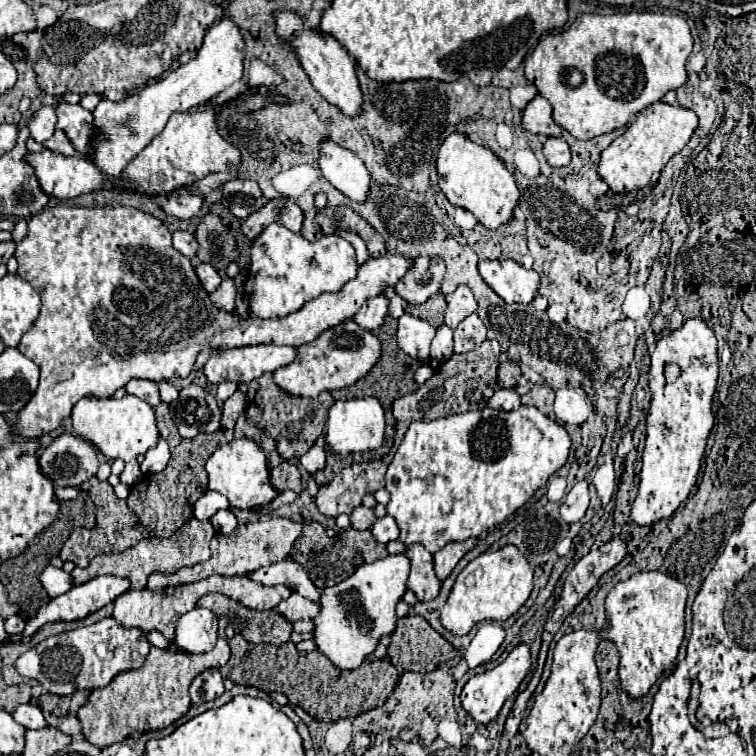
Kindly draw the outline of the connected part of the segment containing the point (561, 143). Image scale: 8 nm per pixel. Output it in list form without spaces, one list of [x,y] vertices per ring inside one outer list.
[[[547,138],[543,144],[543,154],[551,166],[567,166],[571,162],[569,146],[563,138]]]

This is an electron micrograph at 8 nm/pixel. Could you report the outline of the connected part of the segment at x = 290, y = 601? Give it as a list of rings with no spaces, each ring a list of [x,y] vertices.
[[[293,592],[287,600],[279,602],[277,610],[291,622],[295,620],[305,620],[305,618],[315,618],[315,614],[319,614],[319,606],[307,598],[303,598],[301,594]]]

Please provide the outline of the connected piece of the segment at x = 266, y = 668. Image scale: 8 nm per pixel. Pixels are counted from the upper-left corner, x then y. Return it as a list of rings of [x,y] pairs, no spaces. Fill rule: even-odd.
[[[235,612],[219,617],[218,635],[225,636],[226,625],[231,625],[237,630],[235,630],[233,638],[228,640],[229,646],[231,646],[231,660],[229,660],[229,664],[225,664],[219,669],[222,677],[233,680],[235,684],[251,684],[263,692],[283,692],[289,698],[291,706],[301,706],[309,716],[313,716],[319,722],[335,722],[339,718],[357,718],[359,714],[365,714],[373,708],[383,706],[385,700],[393,694],[393,690],[401,678],[399,670],[389,660],[365,658],[363,666],[359,666],[359,670],[339,670],[337,666],[331,666],[331,662],[327,662],[327,658],[323,658],[323,654],[319,654],[319,652],[299,652],[293,642],[285,642],[281,646],[273,646],[273,644],[249,646],[247,642],[243,642],[245,638],[241,636],[241,630],[247,628],[249,622],[241,620]]]

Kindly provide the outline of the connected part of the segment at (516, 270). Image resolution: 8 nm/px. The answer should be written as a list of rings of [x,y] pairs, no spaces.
[[[481,260],[477,264],[481,278],[505,302],[529,304],[539,288],[539,274],[525,270],[515,260]]]

